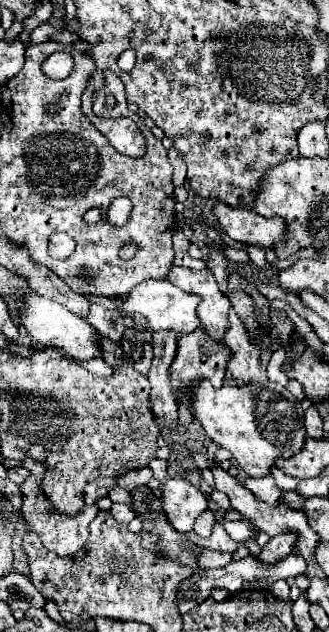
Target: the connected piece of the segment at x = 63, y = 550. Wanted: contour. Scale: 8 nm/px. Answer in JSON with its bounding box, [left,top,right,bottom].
[20,475,98,557]

